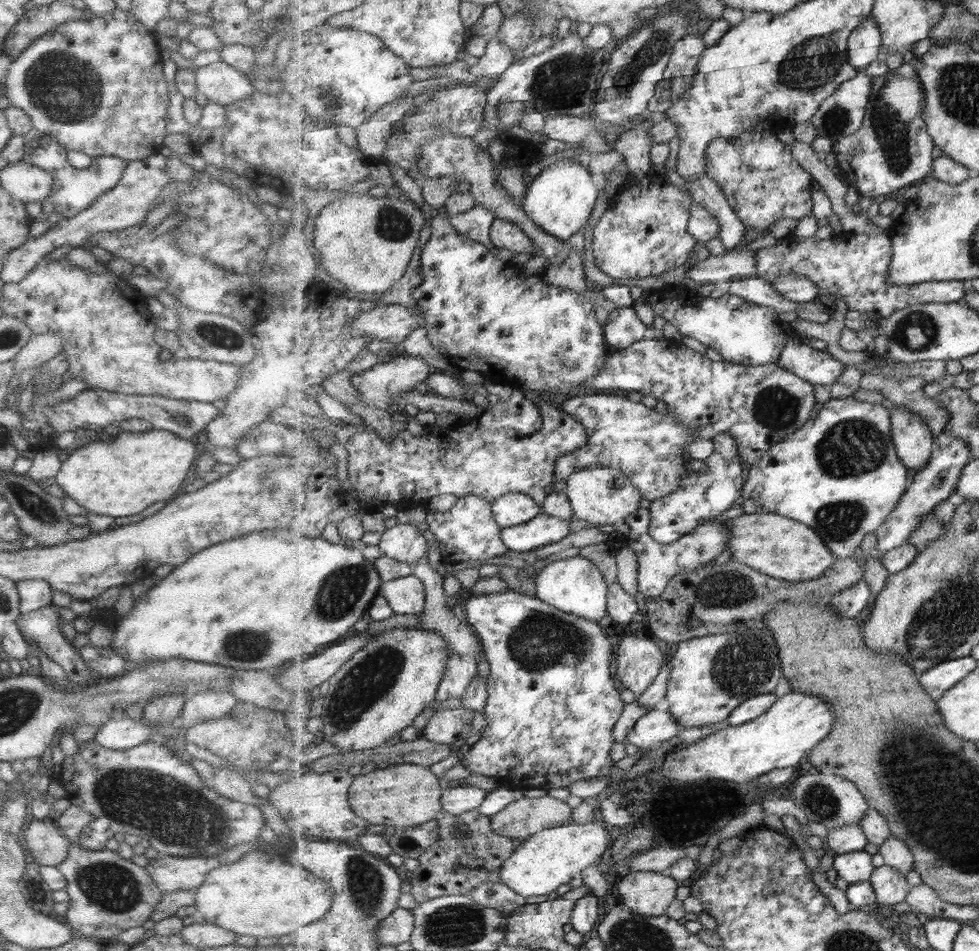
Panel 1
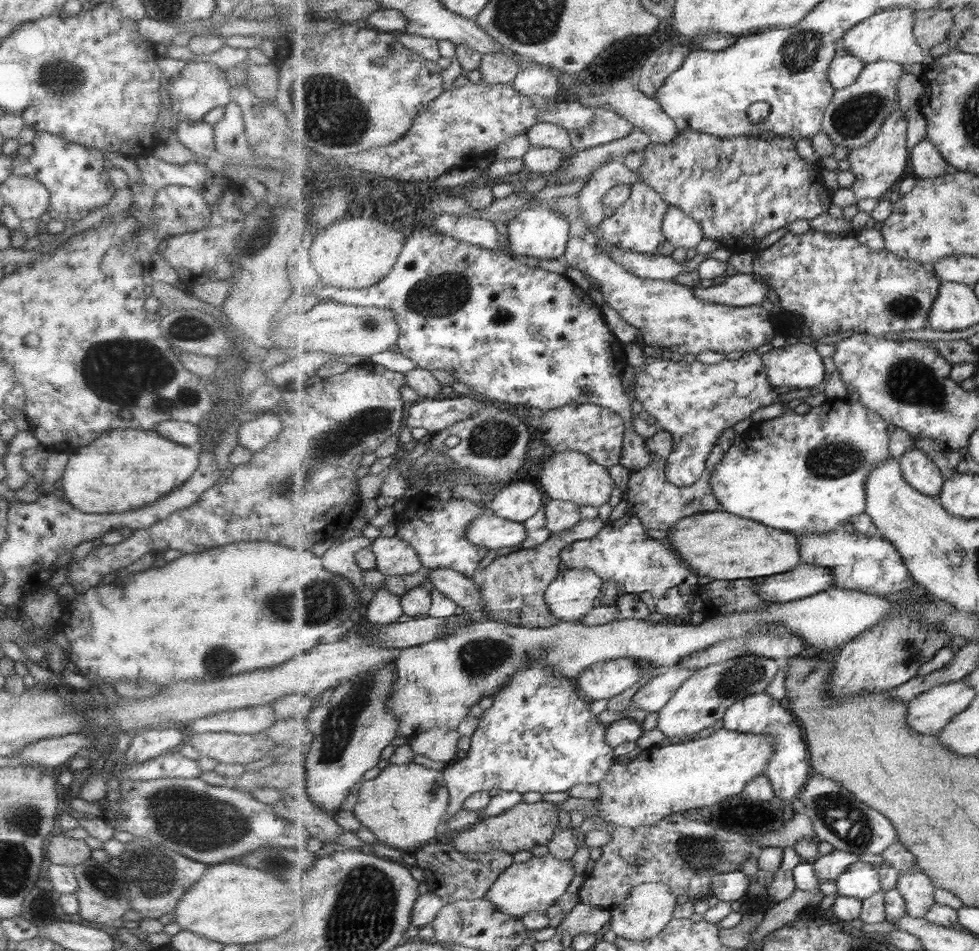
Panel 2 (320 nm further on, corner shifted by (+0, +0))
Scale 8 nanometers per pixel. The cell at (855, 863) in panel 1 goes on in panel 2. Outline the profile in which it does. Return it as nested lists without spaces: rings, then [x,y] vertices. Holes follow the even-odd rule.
[[[868,858],[854,862],[836,881],[838,894],[849,898],[867,900],[882,891],[879,866],[872,865]]]

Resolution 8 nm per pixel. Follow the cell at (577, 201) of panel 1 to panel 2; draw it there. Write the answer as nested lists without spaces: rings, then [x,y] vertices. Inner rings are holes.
[[[535,206],[515,215],[508,222],[509,234],[507,250],[514,257],[533,257],[538,261],[554,260],[567,253],[568,242],[571,236],[571,223],[563,219],[557,211],[546,207]]]

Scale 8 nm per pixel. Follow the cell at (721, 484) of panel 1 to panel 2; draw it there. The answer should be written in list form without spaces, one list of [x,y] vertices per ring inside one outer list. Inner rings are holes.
[[[657,430],[657,432],[647,439],[649,450],[651,451],[651,464],[643,470],[630,471],[629,481],[627,483],[627,492],[622,499],[627,501],[628,506],[635,512],[646,528],[668,531],[676,522],[682,518],[693,516],[694,514],[715,512],[721,508],[710,483],[710,478],[715,472],[715,467],[723,460],[725,453],[733,445],[733,434],[728,431],[718,438],[714,451],[708,458],[708,469],[694,485],[688,487],[675,486],[670,483],[666,477],[665,468],[667,468],[668,456],[674,449],[674,439],[666,431]]]

